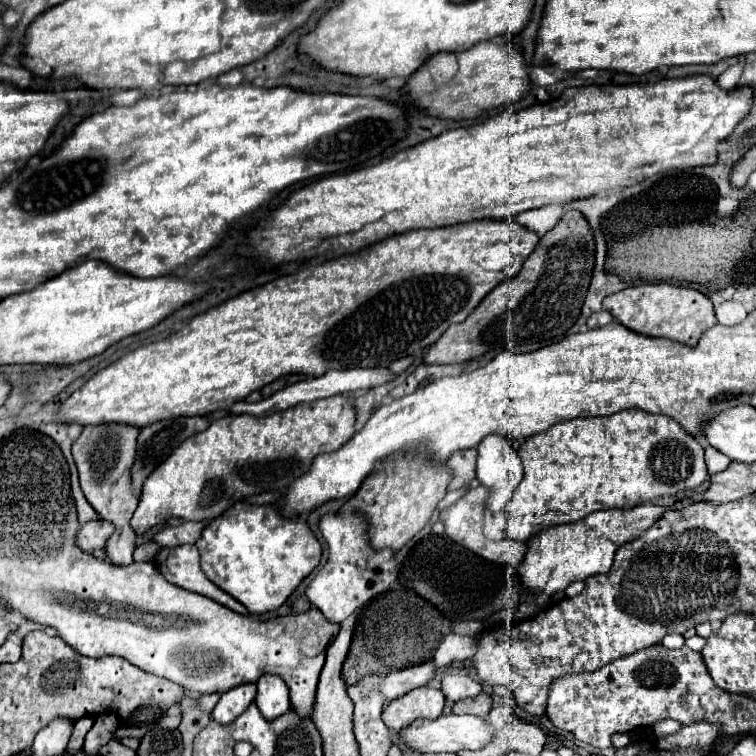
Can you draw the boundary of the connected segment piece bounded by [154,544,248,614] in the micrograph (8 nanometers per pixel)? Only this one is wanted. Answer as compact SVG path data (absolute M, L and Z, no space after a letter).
M184 544L176 548L162 548L156 554L154 566L162 572L162 576L172 582L174 586L180 586L184 590L208 596L222 606L238 612L238 614L248 614L248 610L234 600L230 594L220 590L216 584L212 584L200 570L200 554L196 546Z

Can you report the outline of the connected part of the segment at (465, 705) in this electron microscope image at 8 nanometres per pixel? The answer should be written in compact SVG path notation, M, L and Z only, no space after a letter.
M480 692L474 698L466 698L454 704L452 712L454 714L472 714L472 716L488 716L492 708L492 698L486 692Z

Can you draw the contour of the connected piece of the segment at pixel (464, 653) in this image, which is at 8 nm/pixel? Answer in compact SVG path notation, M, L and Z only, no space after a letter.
M456 633L446 635L432 658L438 668L445 668L455 661L472 658L474 652L478 650L478 640L480 634L476 636L462 636Z

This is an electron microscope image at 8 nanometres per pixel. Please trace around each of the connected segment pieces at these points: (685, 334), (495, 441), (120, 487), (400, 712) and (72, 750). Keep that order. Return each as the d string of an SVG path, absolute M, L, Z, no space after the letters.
M640 284L624 288L612 296L606 296L604 308L614 316L614 320L638 334L680 340L690 346L696 346L700 336L716 324L714 306L708 296L692 288L672 284Z
M486 436L480 444L476 478L492 490L486 506L490 512L500 512L508 504L522 480L522 462L512 442L506 436Z
M98 424L84 428L78 440L72 444L72 456L78 466L80 486L102 520L108 520L116 526L112 538L108 540L106 552L112 564L126 566L132 564L132 552L136 548L136 532L130 528L130 518L138 506L134 488L130 488L130 464L134 464L136 438L140 428L130 424Z
M422 686L414 688L410 694L400 696L398 700L388 702L382 710L382 720L390 730L398 732L418 718L436 720L442 714L442 708L444 708L442 690Z
M84 716L84 718L76 720L74 732L72 732L72 738L70 738L70 744L68 744L68 754L76 754L76 752L82 750L84 738L86 738L88 730L92 728L92 724L94 724L94 716Z

